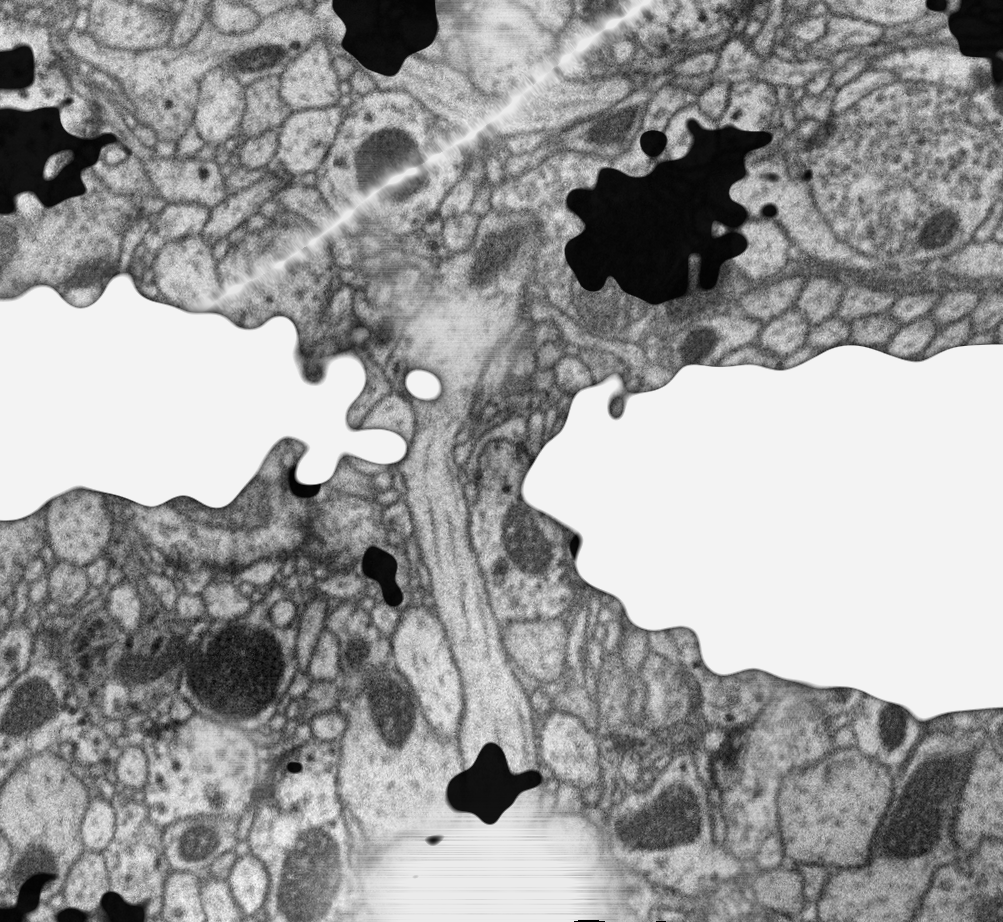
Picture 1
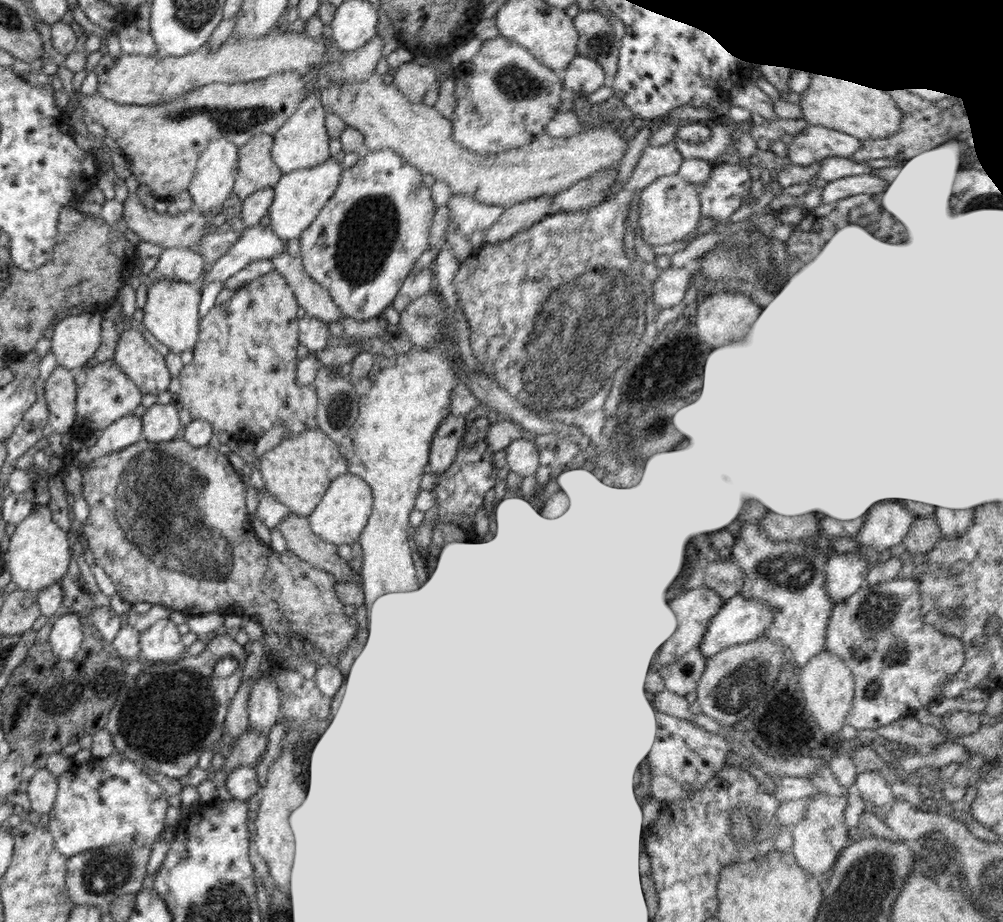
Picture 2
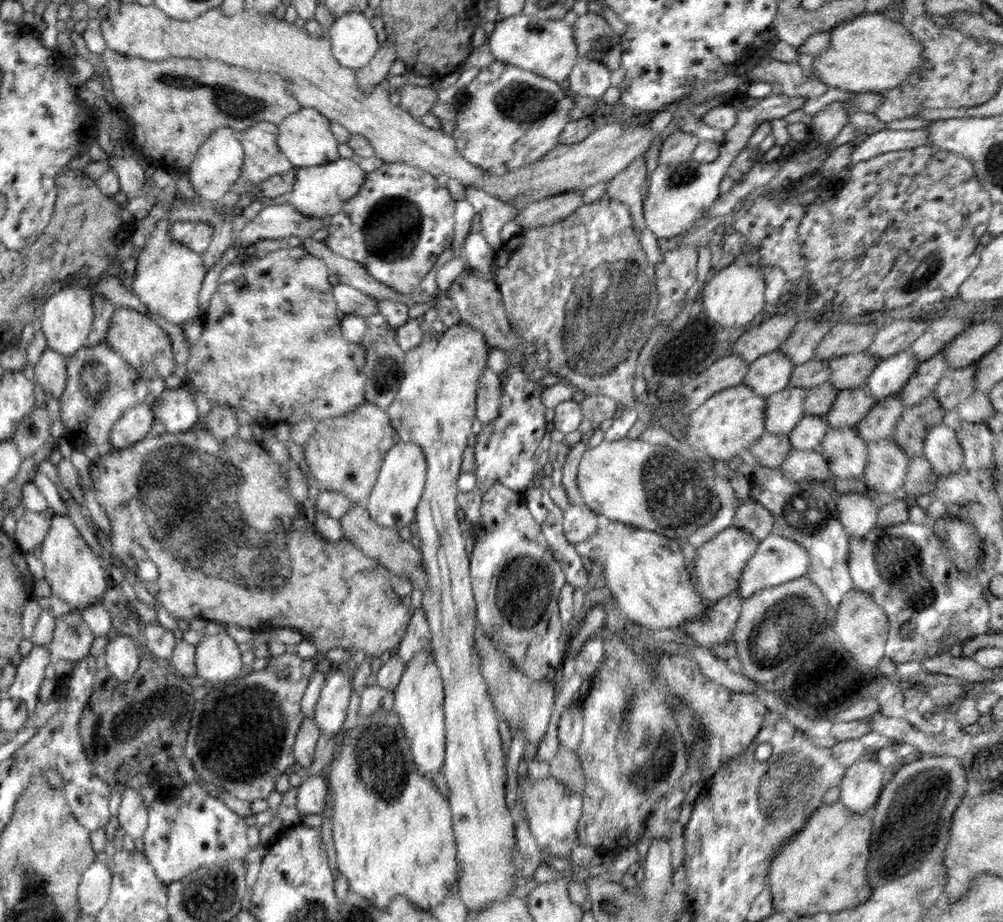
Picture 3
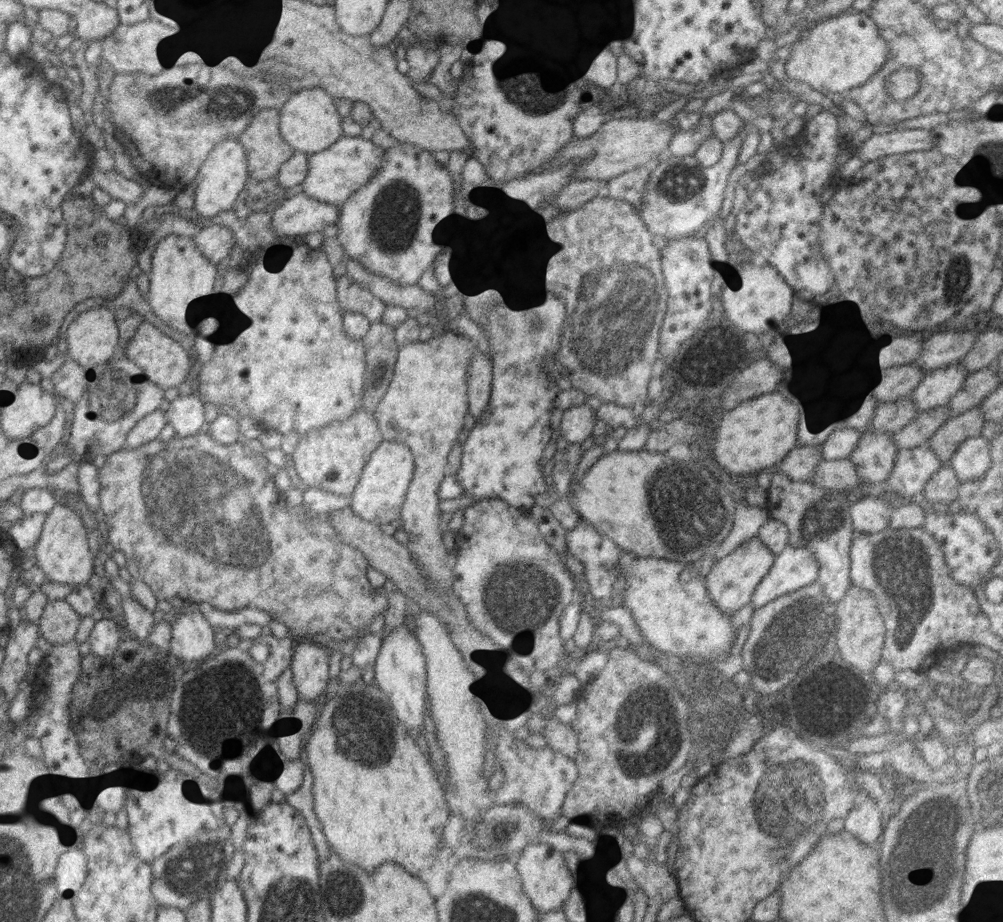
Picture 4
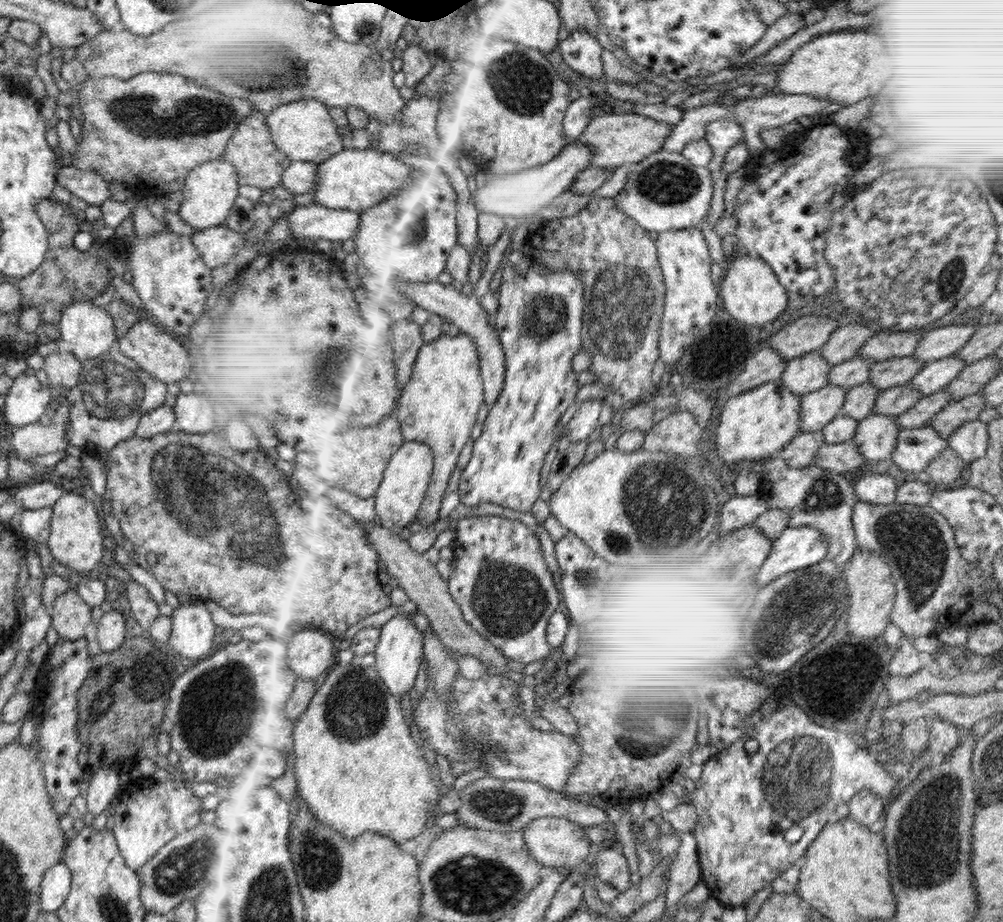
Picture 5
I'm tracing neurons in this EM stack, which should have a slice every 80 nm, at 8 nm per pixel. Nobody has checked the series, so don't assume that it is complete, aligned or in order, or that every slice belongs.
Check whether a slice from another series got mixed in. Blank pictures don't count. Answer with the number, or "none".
none

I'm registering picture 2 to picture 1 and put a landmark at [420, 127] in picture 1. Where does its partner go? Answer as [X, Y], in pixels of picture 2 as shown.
[406, 188]

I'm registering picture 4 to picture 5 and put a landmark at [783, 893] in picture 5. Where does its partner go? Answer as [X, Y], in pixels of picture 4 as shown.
[769, 918]

